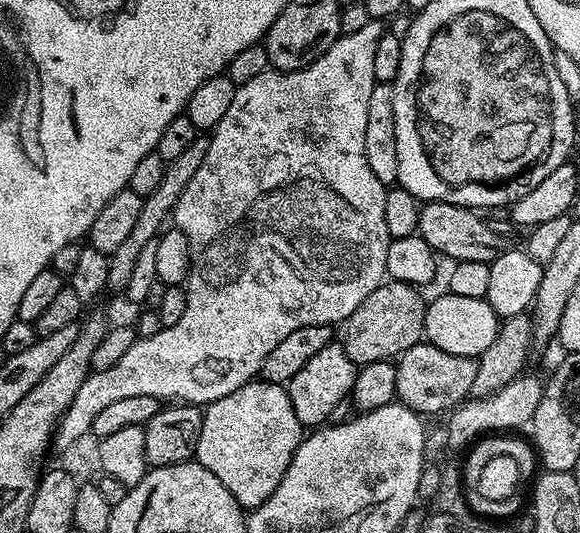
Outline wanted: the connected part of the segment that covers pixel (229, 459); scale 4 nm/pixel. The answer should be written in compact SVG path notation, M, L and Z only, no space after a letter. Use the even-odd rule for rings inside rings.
M254 381L244 383L235 393L227 393L227 397L219 397L219 401L208 404L204 408L197 442L196 462L203 465L225 488L239 501L243 509L252 509L263 505L275 489L279 489L279 481L287 473L287 465L291 465L291 457L295 457L295 449L299 449L303 438L303 428L299 417L295 417L295 409L291 406L288 390L279 383Z

